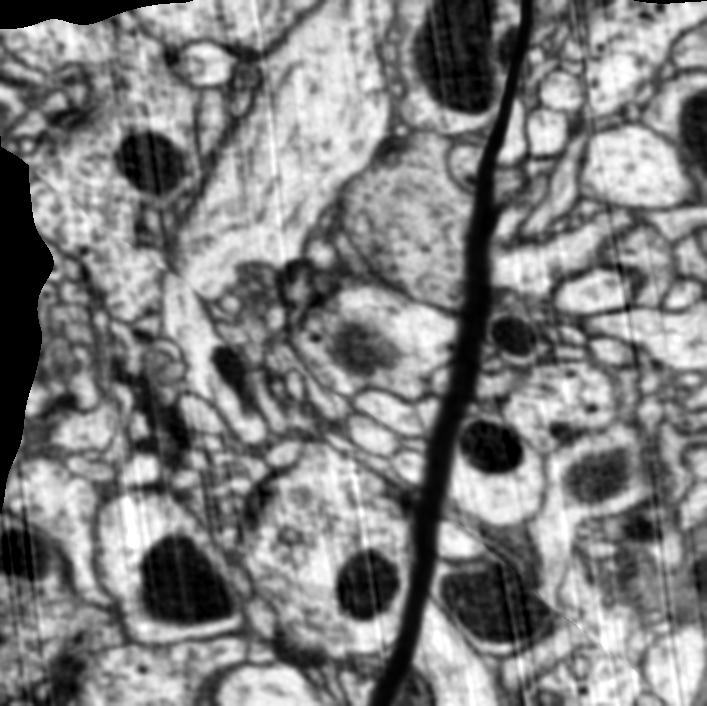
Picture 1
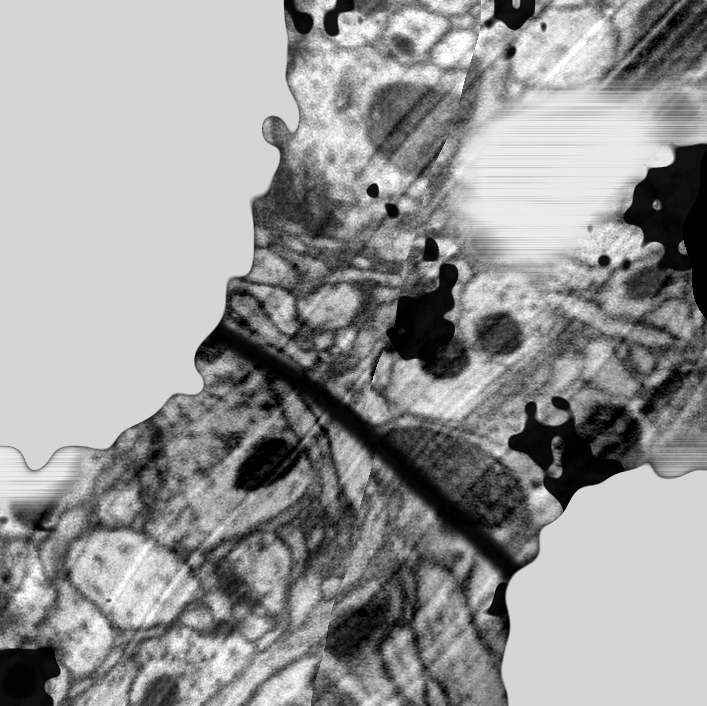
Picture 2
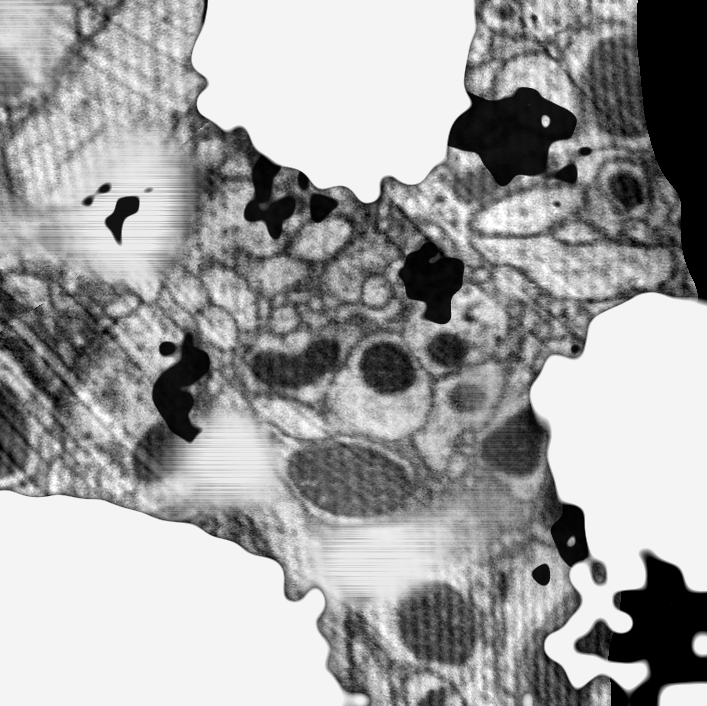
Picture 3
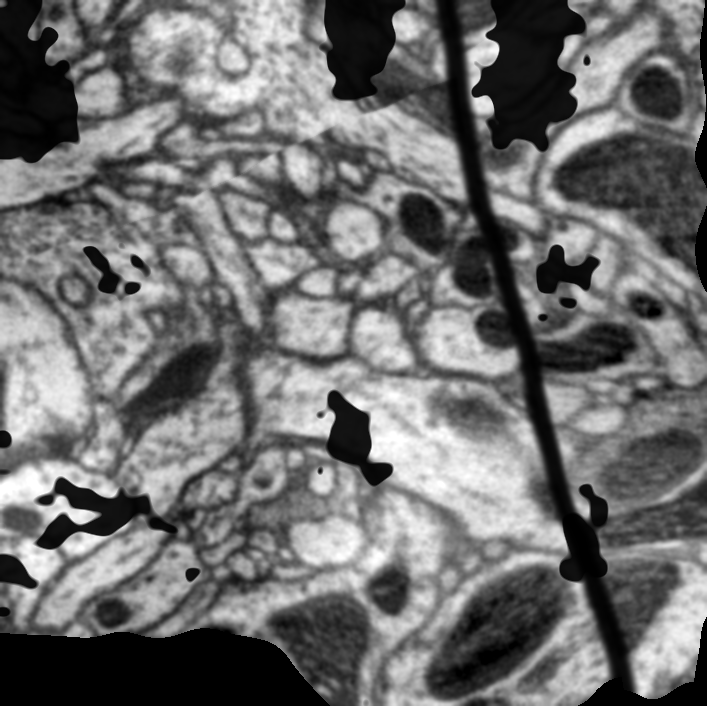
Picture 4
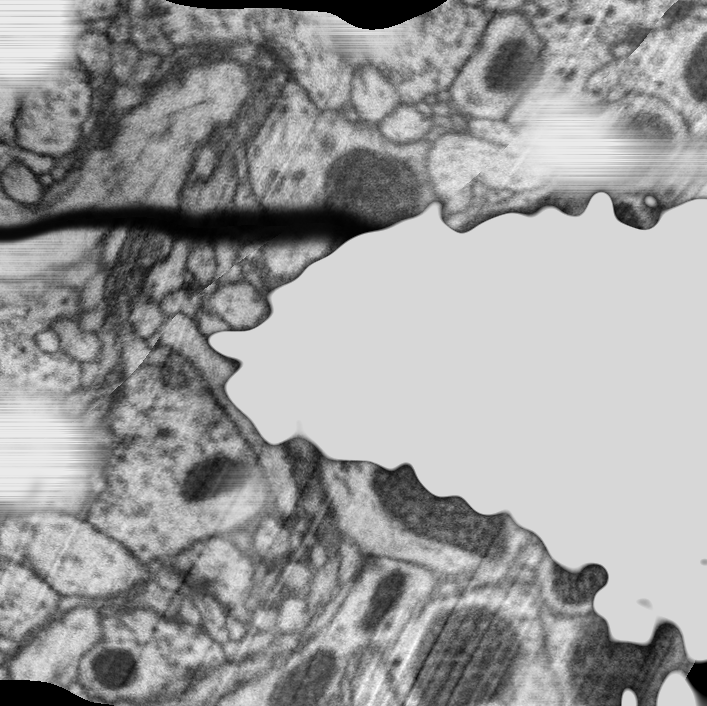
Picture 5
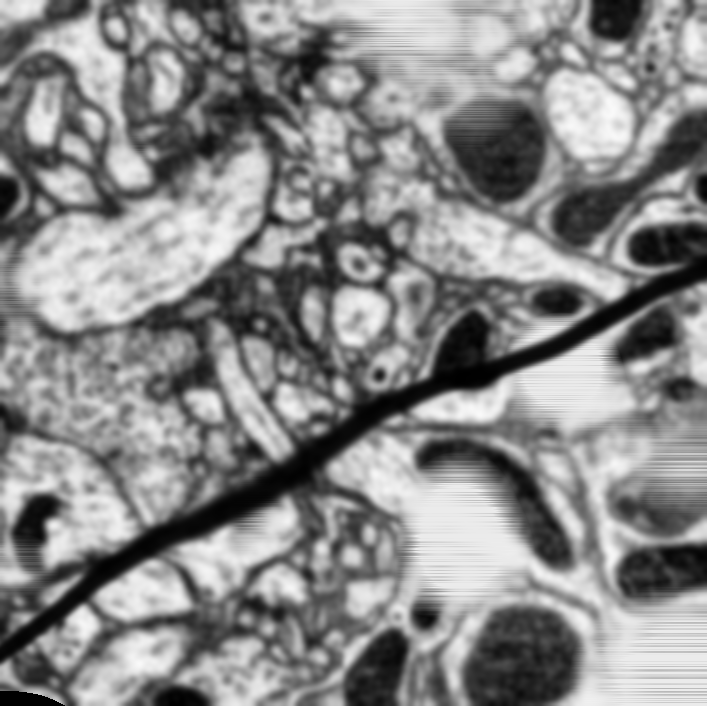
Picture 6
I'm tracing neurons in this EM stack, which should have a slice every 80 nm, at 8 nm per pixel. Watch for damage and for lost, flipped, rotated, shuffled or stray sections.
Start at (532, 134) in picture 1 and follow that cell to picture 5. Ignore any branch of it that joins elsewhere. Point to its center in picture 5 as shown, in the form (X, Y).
(408, 125)

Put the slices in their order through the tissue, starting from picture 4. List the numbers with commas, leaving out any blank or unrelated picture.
4, 6, 5, 2, 3, 1

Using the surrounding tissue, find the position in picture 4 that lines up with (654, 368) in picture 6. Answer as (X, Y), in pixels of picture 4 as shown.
(625, 372)

